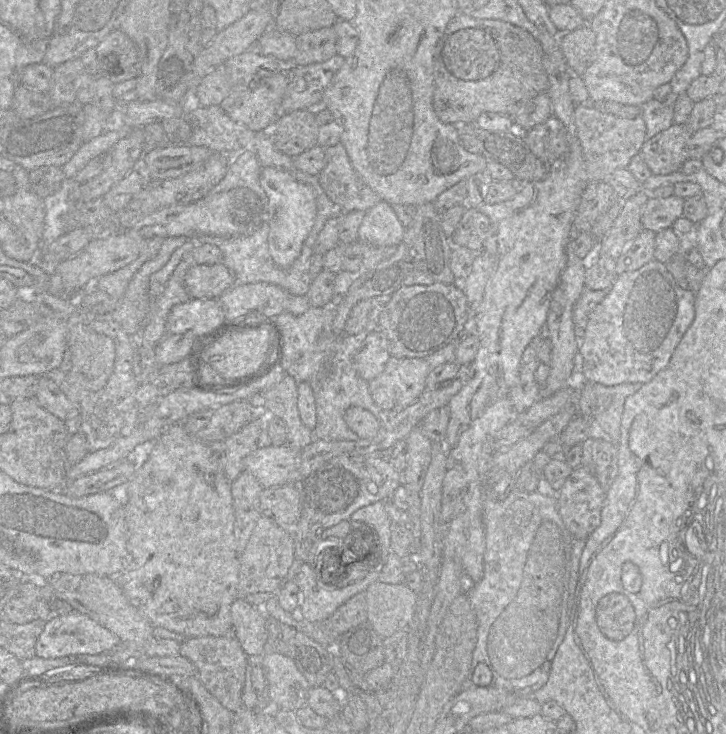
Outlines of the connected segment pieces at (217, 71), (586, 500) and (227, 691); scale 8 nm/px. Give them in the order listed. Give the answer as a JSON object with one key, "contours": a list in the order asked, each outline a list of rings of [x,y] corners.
{"contours":[[[[220,65],[207,73],[196,88],[201,106],[220,105],[232,89],[227,68]]],[[[584,466],[573,469],[558,491],[558,510],[568,531],[587,540],[601,522],[606,490]]],[[[233,626],[231,628],[231,631],[226,633],[223,636],[205,636],[205,637],[196,637],[196,638],[188,638],[185,639],[180,646],[180,655],[187,658],[189,661],[191,661],[193,663],[193,665],[195,666],[196,670],[197,670],[197,677],[200,680],[200,682],[202,683],[202,685],[226,708],[228,709],[230,712],[237,712],[240,711],[241,709],[245,709],[243,707],[243,703],[242,703],[242,692],[243,692],[243,687],[245,684],[245,679],[246,679],[246,672],[247,672],[247,668],[250,665],[250,658],[244,653],[243,649],[241,648],[241,645],[239,643],[239,641],[237,640],[237,638],[234,636],[233,634]]]]}

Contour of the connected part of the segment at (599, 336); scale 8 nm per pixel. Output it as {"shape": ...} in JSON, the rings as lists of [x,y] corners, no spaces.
{"shape":[[[653,259],[643,267],[618,275],[609,293],[592,311],[579,352],[584,358],[583,373],[588,382],[614,386],[647,383],[665,369],[695,318],[696,293],[683,289],[665,263]]]}

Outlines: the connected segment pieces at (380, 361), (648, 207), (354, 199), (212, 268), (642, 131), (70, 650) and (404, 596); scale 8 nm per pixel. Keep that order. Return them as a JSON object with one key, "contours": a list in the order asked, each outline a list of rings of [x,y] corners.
{"contours":[[[[376,329],[369,333],[354,356],[354,367],[358,374],[369,382],[384,371],[390,358],[387,342]]],[[[651,194],[642,210],[643,229],[658,233],[671,227],[683,215],[684,202],[685,199],[675,195],[658,198]]],[[[341,143],[325,149],[326,164],[318,179],[331,201],[341,206],[345,212],[367,212],[382,201],[354,169]]],[[[222,262],[195,264],[185,275],[185,286],[191,298],[218,299],[235,284],[235,276]]],[[[592,103],[577,105],[575,125],[589,182],[606,181],[617,169],[628,168],[632,158],[641,152],[647,139],[647,128],[642,115],[632,119],[621,118],[601,112]]],[[[73,610],[69,614],[57,616],[46,622],[37,639],[36,656],[41,658],[61,658],[71,655],[96,655],[108,653],[118,646],[121,640],[111,631],[101,626],[89,616]]],[[[376,581],[365,593],[368,622],[382,638],[405,630],[411,624],[419,596],[405,583]]]]}

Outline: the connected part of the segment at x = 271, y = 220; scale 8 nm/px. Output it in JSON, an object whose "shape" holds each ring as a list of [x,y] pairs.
{"shape":[[[263,167],[260,184],[268,198],[269,252],[280,268],[289,268],[301,254],[317,215],[315,190],[296,180],[289,172],[276,167]]]}

